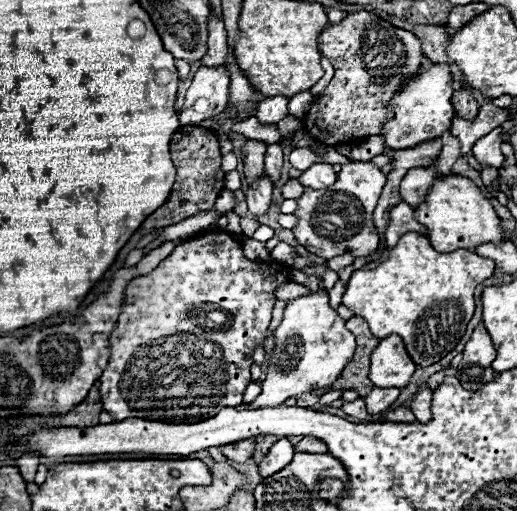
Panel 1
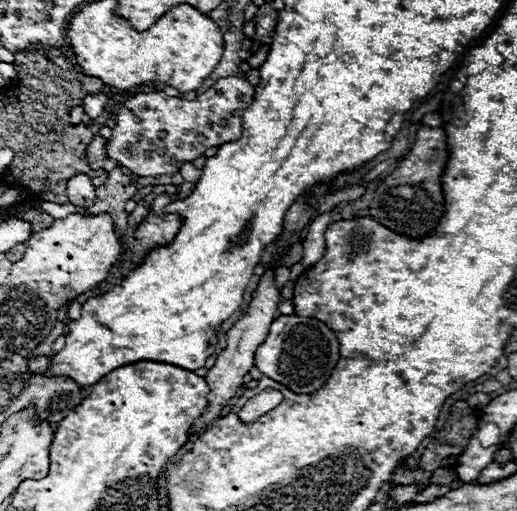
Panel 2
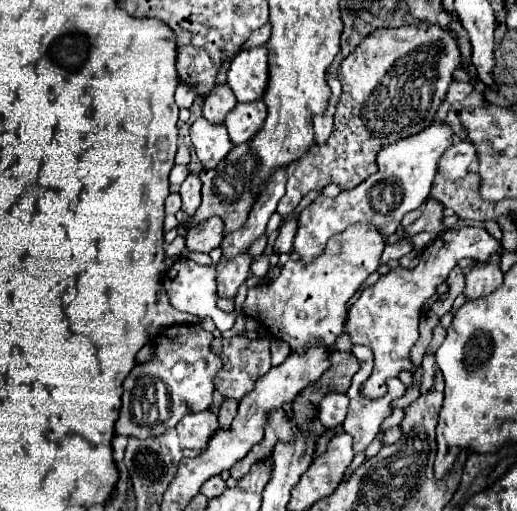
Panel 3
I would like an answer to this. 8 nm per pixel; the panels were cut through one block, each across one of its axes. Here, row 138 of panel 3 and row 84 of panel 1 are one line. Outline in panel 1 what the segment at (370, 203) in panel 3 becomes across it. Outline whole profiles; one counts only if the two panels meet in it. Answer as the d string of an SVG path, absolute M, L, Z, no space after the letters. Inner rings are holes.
M448 62L422 66L420 72L412 76L408 84L400 88L400 92L396 92L396 96L392 98L392 104L388 104L392 118L386 120L384 132L380 132L380 136L384 138L384 148L392 148L392 150L412 148L414 144L440 138L442 132L448 130L454 118L454 108L450 104L450 96L454 92L452 84L454 80L452 80Z

